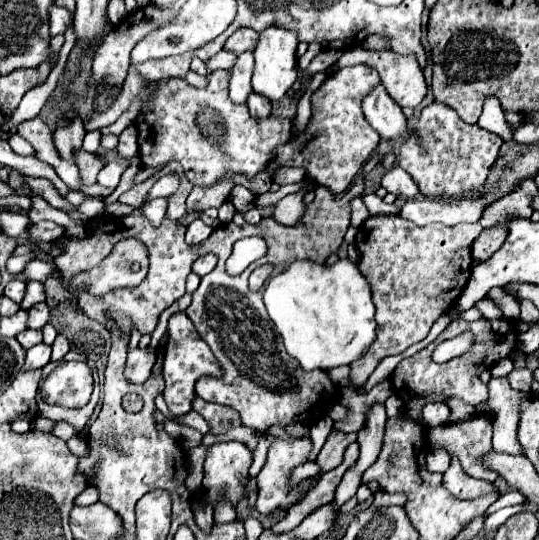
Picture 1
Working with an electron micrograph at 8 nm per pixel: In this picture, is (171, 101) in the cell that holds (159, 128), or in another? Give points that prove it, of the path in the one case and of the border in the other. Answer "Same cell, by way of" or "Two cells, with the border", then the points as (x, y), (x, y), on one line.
Same cell, by way of (166, 120)

